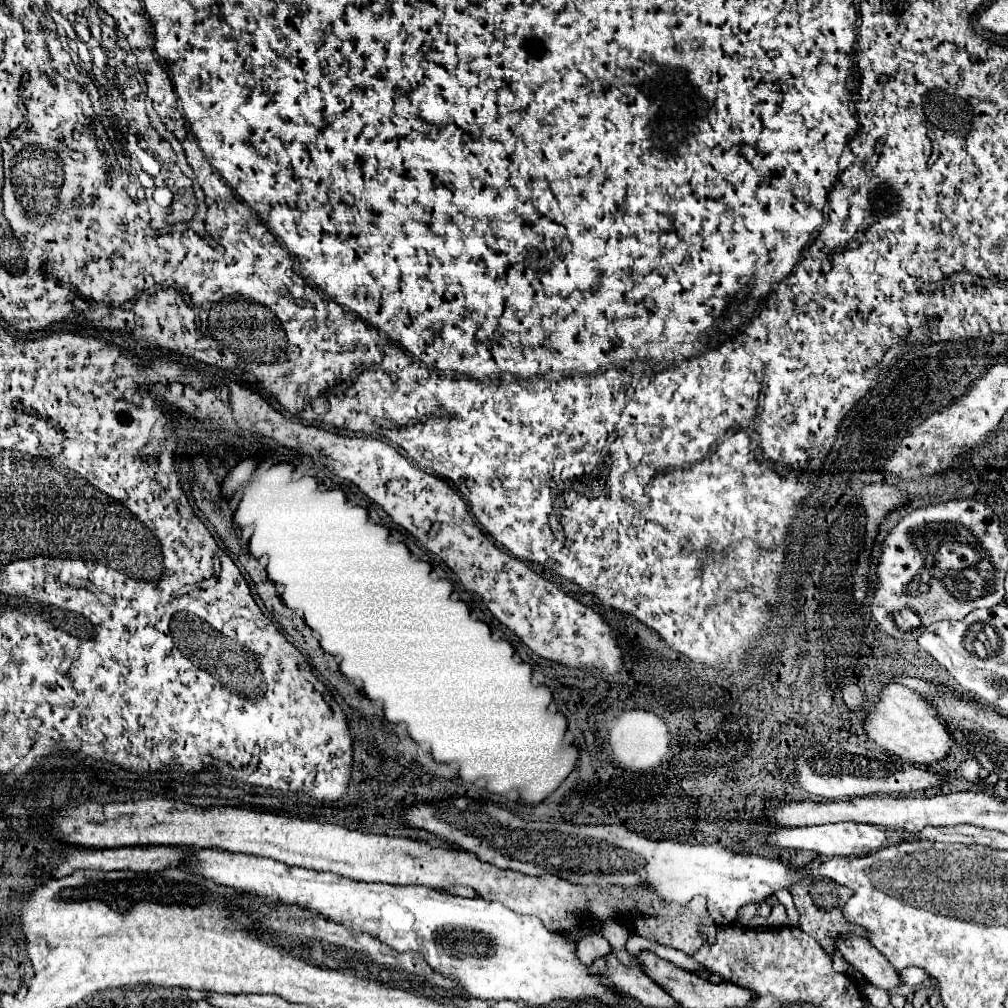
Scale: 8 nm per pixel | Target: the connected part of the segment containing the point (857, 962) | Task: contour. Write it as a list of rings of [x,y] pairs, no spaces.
[[[855,935],[837,937],[837,949],[841,951],[843,959],[851,963],[869,983],[883,989],[901,985],[899,973],[867,939]]]

